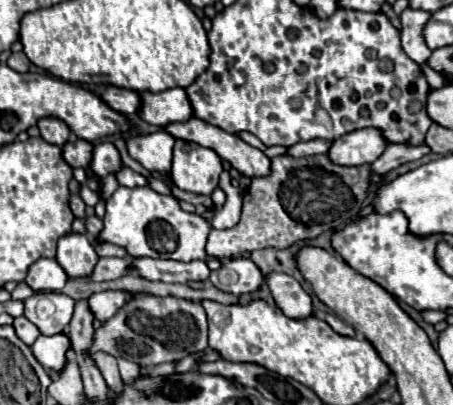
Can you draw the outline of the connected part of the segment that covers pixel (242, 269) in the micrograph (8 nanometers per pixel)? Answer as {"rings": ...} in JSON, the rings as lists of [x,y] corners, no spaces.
{"rings":[[[234,258],[226,264],[226,268],[236,274],[236,280],[230,282],[230,284],[222,282],[216,270],[210,274],[210,282],[222,292],[242,296],[242,294],[248,294],[248,292],[256,292],[260,288],[260,284],[264,282],[264,276],[262,276],[260,268],[250,258]]]}

